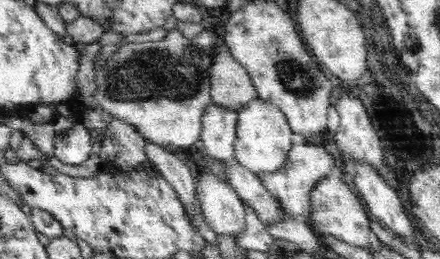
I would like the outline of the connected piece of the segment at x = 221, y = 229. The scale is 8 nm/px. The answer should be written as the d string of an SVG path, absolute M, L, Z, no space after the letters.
M200 171L195 189L206 226L216 236L237 237L246 229L245 204L240 196L212 172Z

